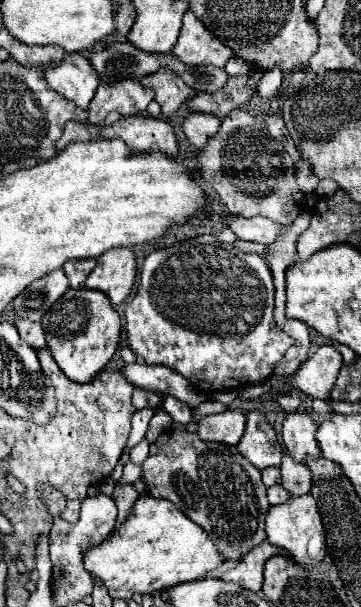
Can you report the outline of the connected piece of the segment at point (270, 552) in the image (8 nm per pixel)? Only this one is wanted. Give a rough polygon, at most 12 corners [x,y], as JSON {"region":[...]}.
{"region":[[262,541],[222,575],[250,591],[262,589],[264,563],[284,553]]}

